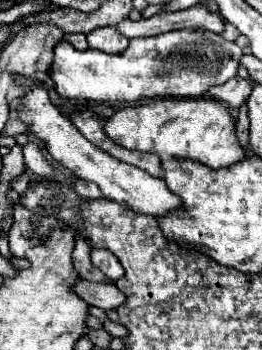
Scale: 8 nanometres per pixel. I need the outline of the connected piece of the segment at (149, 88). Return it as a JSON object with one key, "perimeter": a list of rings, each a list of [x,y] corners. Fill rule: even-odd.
{"perimeter":[[[177,29],[159,37],[145,37],[129,41],[129,47],[119,55],[107,55],[103,51],[77,51],[69,43],[55,45],[55,59],[51,63],[51,79],[61,97],[67,99],[93,99],[93,101],[125,101],[137,103],[155,97],[201,97],[211,85],[221,85],[237,75],[239,59],[243,51],[231,41],[225,41],[219,33]]]}

